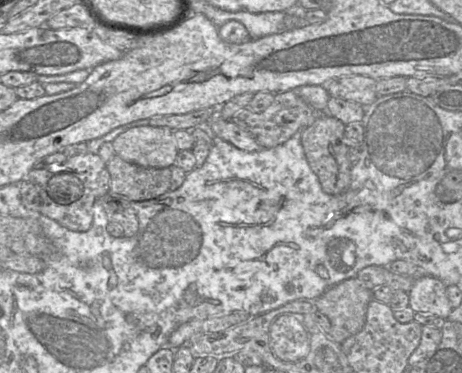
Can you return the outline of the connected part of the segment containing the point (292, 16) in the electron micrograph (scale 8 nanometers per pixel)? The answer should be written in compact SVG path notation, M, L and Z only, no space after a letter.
M299 3L292 5L291 7L282 11L250 13L248 11L229 12L230 18L235 21L241 22L249 32L250 38L258 39L267 35L280 33L285 30L293 29L296 27L302 27L307 23L304 19L306 9Z

